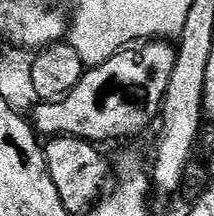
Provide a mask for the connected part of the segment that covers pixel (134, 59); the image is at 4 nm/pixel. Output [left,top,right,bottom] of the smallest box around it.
[33,40,178,144]

